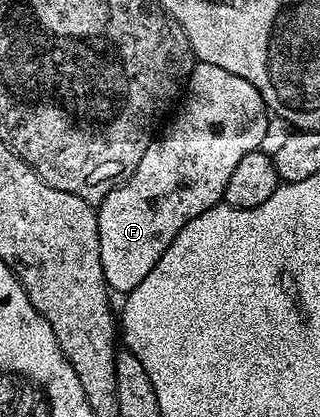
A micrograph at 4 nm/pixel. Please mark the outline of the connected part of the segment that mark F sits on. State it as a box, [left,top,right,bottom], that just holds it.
[96,62,271,296]

